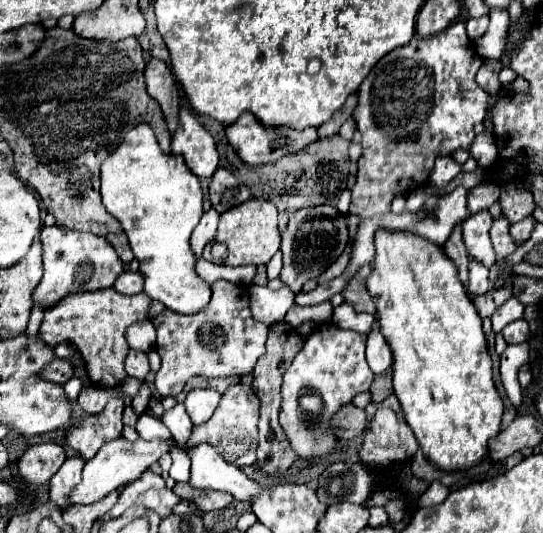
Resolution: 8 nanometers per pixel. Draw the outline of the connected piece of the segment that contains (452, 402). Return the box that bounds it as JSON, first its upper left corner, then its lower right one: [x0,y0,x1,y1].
[367,231,503,473]

